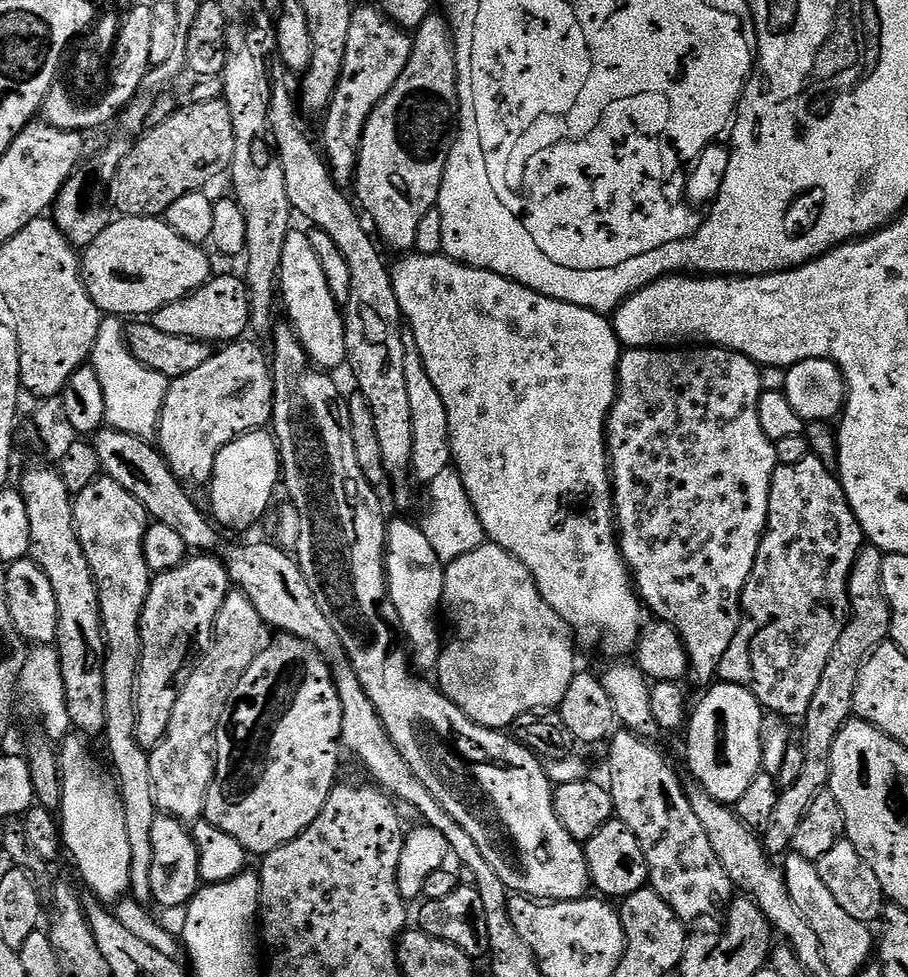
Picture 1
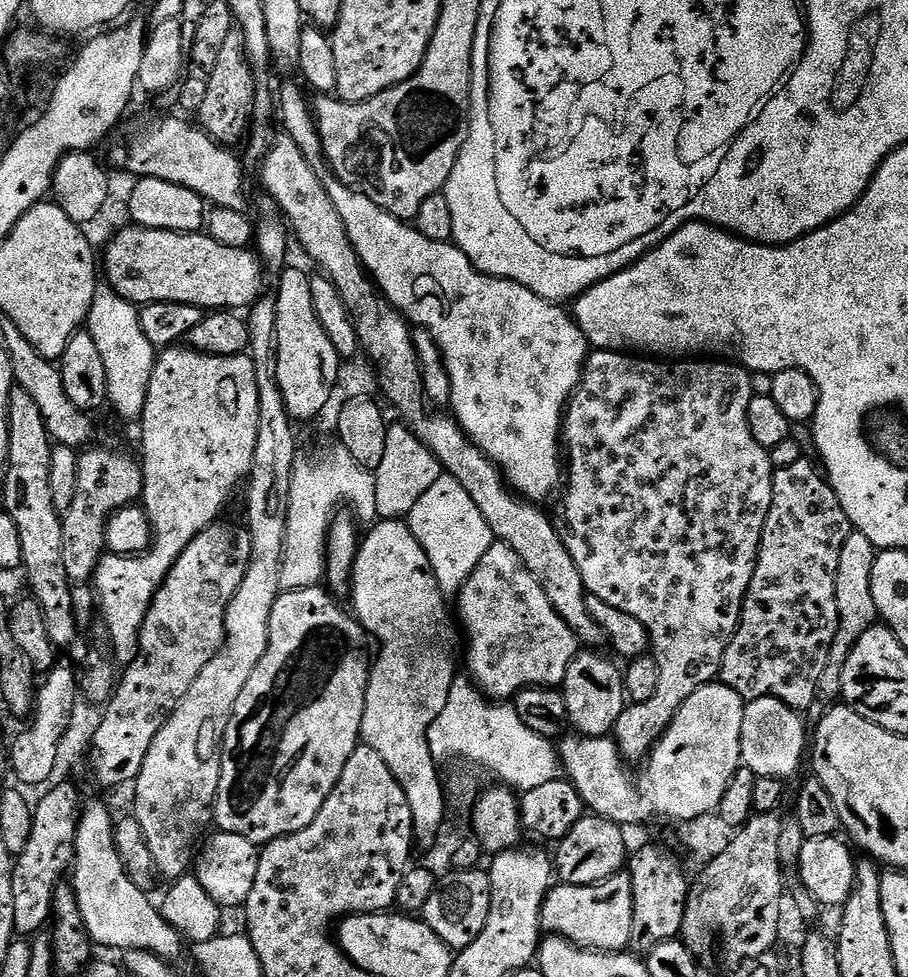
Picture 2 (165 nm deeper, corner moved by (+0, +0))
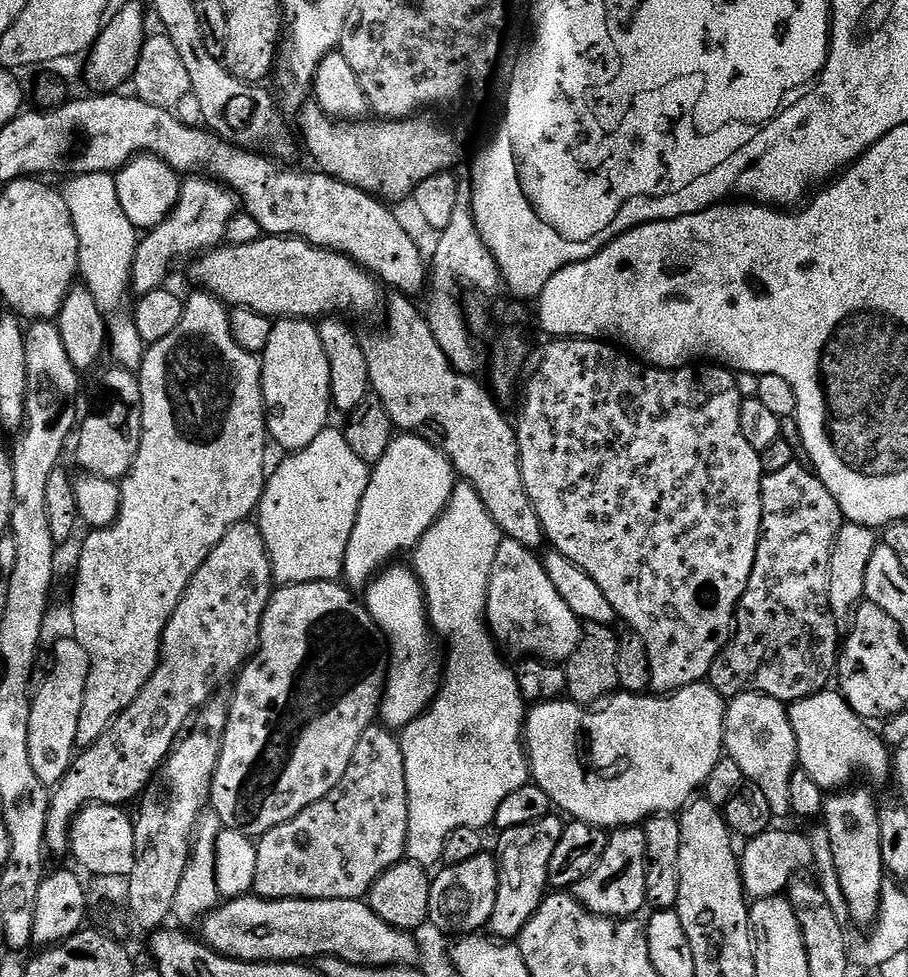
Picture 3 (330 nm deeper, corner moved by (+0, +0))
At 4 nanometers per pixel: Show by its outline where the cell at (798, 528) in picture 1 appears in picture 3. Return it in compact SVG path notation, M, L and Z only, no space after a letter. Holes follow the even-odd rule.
M794 462L790 466L786 466L786 470L778 470L778 474L767 474L762 482L762 522L760 523L760 537L758 538L758 554L754 558L754 570L750 570L750 578L744 591L744 597L740 599L732 637L728 639L728 645L718 654L718 658L708 672L707 683L711 684L712 688L718 690L721 696L725 698L740 696L744 692L757 692L760 696L769 696L785 706L791 706L798 700L805 700L814 694L825 691L829 687L828 679L831 676L833 679L838 668L838 649L842 644L842 632L836 629L838 617L834 615L830 606L828 570L836 535L846 521L844 515L840 513L838 502L834 502L834 494L830 494L830 490L826 490L826 486L817 478L811 467L801 464Z

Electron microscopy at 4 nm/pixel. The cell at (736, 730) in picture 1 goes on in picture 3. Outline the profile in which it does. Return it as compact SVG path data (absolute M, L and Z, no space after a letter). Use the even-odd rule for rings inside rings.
M707 682L691 684L685 688L679 688L676 692L667 694L637 694L620 690L591 710L567 698L551 700L545 704L531 705L524 717L524 746L528 753L528 771L531 783L538 785L542 790L546 790L546 794L552 799L553 805L557 809L561 808L559 811L565 817L593 824L595 828L605 830L631 828L643 825L644 821L649 820L651 816L671 816L679 813L692 803L697 793L703 789L706 778L710 776L710 770L714 770L714 766L718 766L721 756L725 755L725 711L725 697L721 696L720 692L714 690L711 684Z

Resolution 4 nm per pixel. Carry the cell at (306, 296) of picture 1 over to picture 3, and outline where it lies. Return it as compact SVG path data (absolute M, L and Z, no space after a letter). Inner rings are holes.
M280 318L270 330L270 342L262 354L260 381L271 443L291 454L310 446L324 428L329 427L328 412L333 411L330 394L330 362L322 350L320 329L313 321Z

